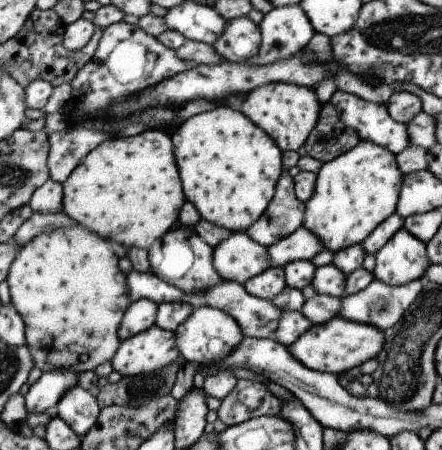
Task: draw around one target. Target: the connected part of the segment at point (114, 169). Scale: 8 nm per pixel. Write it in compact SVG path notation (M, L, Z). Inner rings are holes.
M146 129L141 133L134 136L122 137L113 136L110 139L103 140L98 146L95 146L84 158L78 163L78 166L72 170L68 175L68 178L61 184L63 192L63 205L62 212L71 218L78 226L84 227L93 233L96 232L100 238L110 238L114 242L120 242L122 246L126 247L138 247L144 250L148 250L151 244L157 239L167 233L168 230L172 229L177 225L177 218L179 217L179 210L185 203L185 198L181 189L178 169L175 163L173 155L173 146L171 138L164 131L160 129Z

